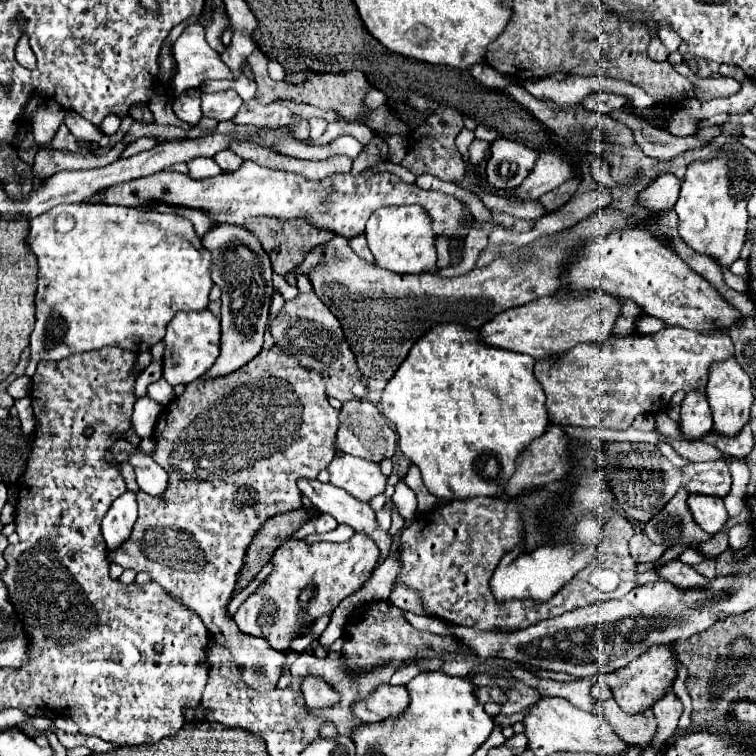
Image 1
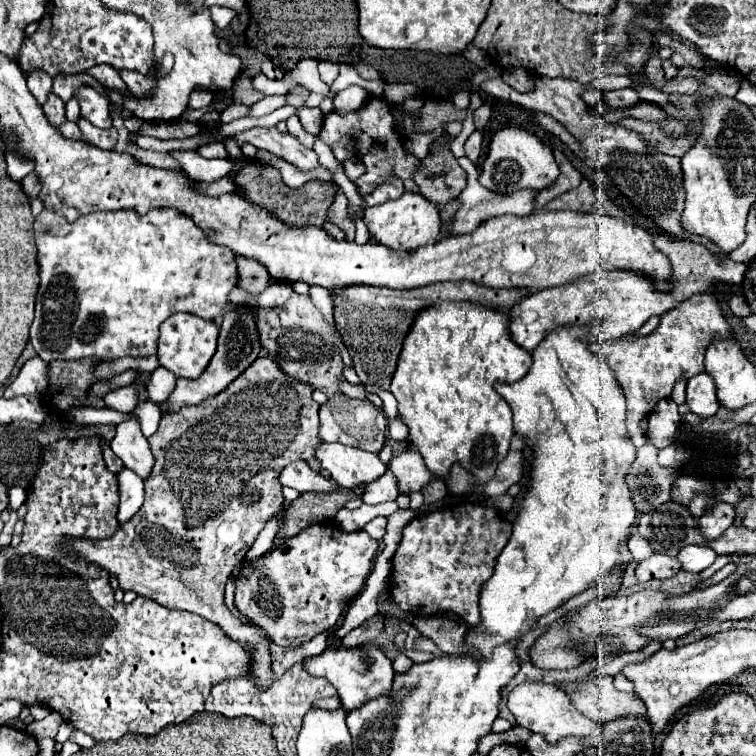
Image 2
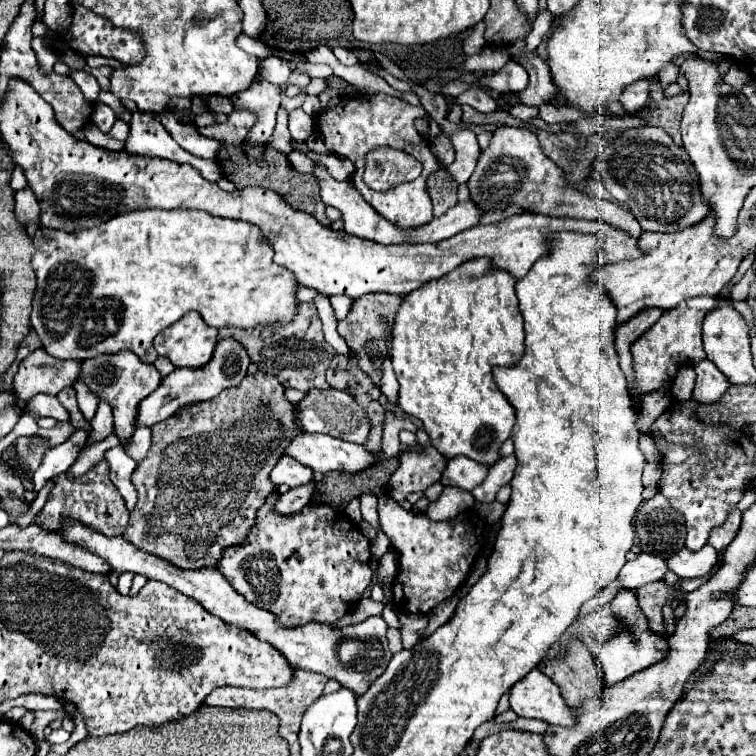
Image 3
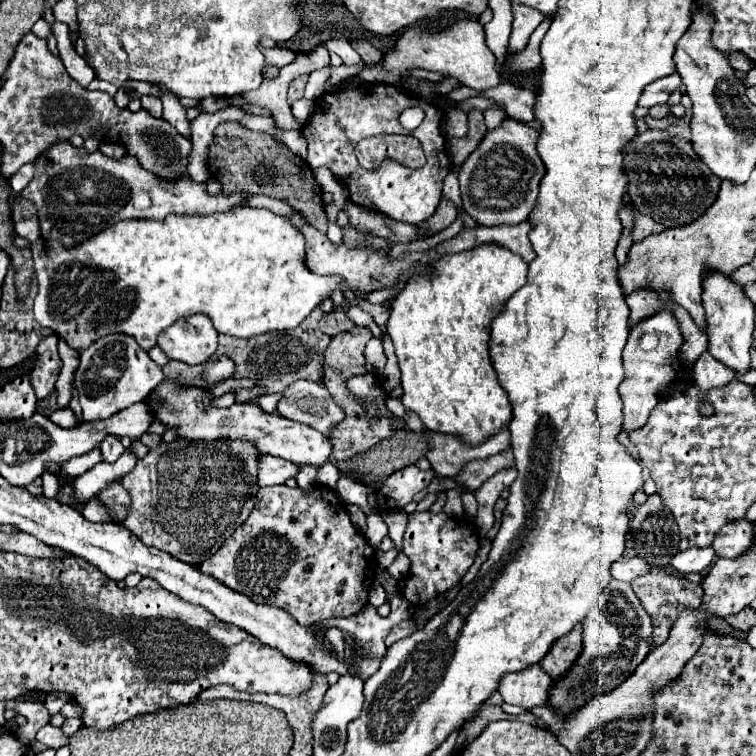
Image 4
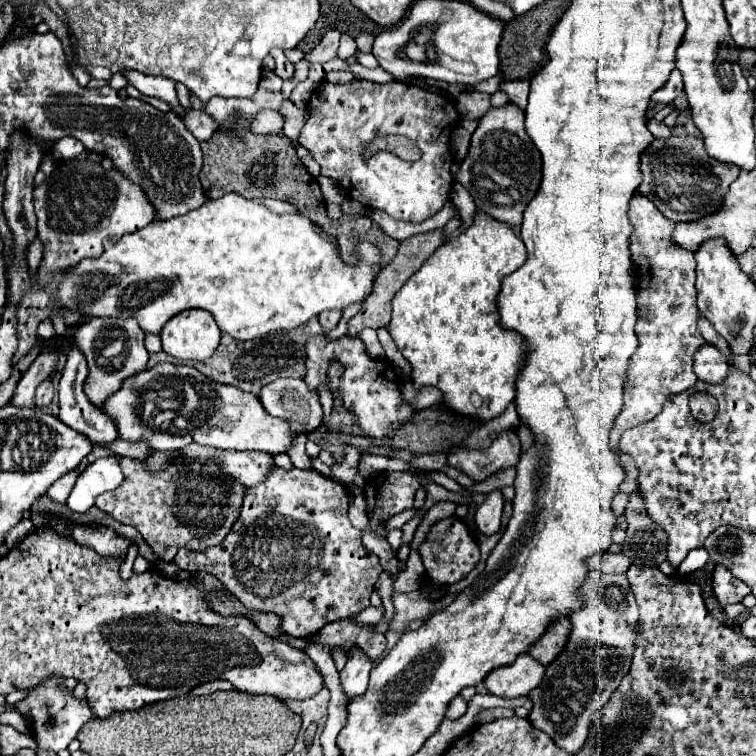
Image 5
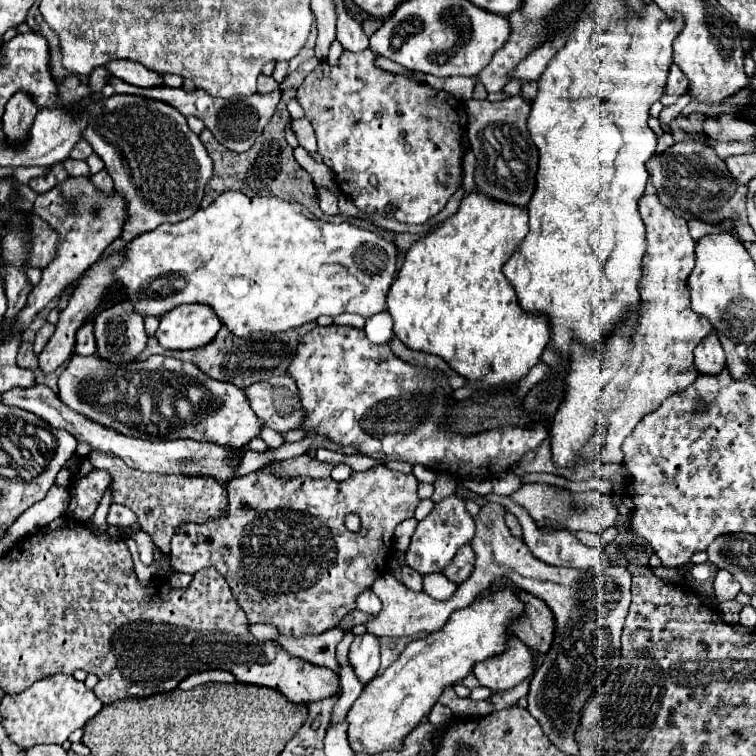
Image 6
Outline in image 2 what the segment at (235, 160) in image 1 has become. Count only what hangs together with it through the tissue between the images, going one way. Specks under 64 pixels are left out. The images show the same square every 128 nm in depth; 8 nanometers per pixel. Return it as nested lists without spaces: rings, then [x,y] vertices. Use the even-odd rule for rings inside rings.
[[[212,142],[212,144],[200,146],[198,154],[202,154],[204,158],[228,158],[228,150],[222,142]]]

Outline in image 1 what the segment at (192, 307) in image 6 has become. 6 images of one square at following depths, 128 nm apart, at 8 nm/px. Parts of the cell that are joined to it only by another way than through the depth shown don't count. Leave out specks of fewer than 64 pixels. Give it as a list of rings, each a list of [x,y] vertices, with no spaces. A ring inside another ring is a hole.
[[[178,312],[164,336],[164,378],[168,384],[190,384],[212,368],[220,356],[220,320],[210,312]]]

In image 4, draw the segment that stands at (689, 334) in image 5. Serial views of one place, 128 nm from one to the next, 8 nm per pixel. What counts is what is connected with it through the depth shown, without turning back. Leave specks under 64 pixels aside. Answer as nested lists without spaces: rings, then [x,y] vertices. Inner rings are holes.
[[[632,210],[632,212],[634,212],[634,218],[636,218],[634,240],[642,240],[642,238],[646,238],[646,236],[650,236],[650,234],[658,234],[658,232],[664,230],[664,226],[658,224],[658,222],[654,222],[650,216],[644,216],[644,214],[636,212],[636,210]],[[658,312],[630,330],[628,344],[624,348],[624,370],[626,382],[622,382],[622,400],[624,400],[624,432],[638,430],[646,424],[652,408],[658,404],[658,388],[674,386],[680,382],[680,376],[688,372],[678,360],[678,350],[684,338],[678,328],[678,320],[670,312]]]

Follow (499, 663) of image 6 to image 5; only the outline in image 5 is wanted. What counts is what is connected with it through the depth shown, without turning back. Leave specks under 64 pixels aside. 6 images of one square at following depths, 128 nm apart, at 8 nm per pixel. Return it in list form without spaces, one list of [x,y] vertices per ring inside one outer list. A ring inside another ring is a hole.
[[[524,654],[518,656],[514,664],[492,670],[492,674],[488,674],[488,678],[484,680],[484,686],[500,698],[528,698],[532,688],[540,686],[542,678],[544,666],[536,662],[530,654]]]

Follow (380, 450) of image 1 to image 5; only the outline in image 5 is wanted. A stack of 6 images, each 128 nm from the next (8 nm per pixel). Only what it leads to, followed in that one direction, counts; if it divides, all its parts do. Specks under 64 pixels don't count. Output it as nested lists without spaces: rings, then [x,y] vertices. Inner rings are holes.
[[[278,378],[262,388],[260,402],[268,414],[288,420],[292,430],[314,432],[322,424],[324,410],[318,394],[312,392],[304,380]]]

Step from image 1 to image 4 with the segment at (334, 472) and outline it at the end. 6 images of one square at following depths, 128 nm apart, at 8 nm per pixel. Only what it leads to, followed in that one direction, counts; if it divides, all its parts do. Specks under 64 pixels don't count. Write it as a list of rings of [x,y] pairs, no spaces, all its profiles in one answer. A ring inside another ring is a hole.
[[[164,380],[148,398],[148,406],[156,414],[156,420],[164,422],[166,428],[176,428],[182,438],[188,440],[250,440],[264,454],[280,456],[294,464],[310,464],[322,466],[330,460],[332,442],[326,434],[308,428],[306,424],[298,424],[286,420],[278,414],[264,412],[258,404],[232,404],[230,408],[210,408],[214,398],[198,386],[182,386],[178,380]]]

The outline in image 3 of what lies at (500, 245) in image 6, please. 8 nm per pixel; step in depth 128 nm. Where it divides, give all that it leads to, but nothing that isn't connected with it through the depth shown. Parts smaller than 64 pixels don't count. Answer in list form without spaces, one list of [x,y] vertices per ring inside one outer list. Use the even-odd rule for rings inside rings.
[[[476,258],[470,260],[462,266],[458,266],[454,272],[450,272],[448,276],[436,280],[436,282],[428,282],[424,286],[420,286],[418,290],[410,292],[408,296],[404,296],[404,304],[400,306],[398,314],[396,314],[396,322],[394,322],[394,340],[392,340],[392,366],[400,384],[398,390],[398,404],[402,406],[402,410],[414,418],[418,418],[422,422],[422,428],[426,430],[430,444],[444,456],[444,458],[456,458],[460,454],[466,454],[470,460],[484,464],[484,466],[492,466],[498,458],[500,458],[500,446],[506,438],[510,438],[512,426],[514,426],[514,408],[510,406],[510,402],[504,398],[504,394],[496,388],[494,378],[492,378],[492,368],[494,366],[516,366],[524,354],[524,320],[518,312],[518,298],[514,294],[514,286],[516,280],[502,270],[494,270],[486,258]]]

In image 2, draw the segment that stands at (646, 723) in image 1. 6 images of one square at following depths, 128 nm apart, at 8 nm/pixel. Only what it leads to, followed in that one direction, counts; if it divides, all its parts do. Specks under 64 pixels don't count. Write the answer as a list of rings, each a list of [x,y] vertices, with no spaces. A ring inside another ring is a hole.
[[[590,678],[584,684],[556,684],[562,690],[568,690],[572,704],[590,720],[598,724],[608,724],[618,718],[628,718],[628,716],[646,716],[646,706],[644,702],[634,694],[634,692],[618,692],[612,686],[612,678]]]

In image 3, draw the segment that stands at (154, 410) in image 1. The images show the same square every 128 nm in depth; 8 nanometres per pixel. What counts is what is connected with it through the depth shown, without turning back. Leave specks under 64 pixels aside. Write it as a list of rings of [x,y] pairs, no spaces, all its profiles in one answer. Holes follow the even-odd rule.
[[[140,426],[140,428],[136,430],[136,434],[134,434],[132,442],[126,446],[126,452],[128,452],[136,462],[140,462],[140,460],[146,456],[148,448],[150,448],[150,438],[152,438],[150,428]]]

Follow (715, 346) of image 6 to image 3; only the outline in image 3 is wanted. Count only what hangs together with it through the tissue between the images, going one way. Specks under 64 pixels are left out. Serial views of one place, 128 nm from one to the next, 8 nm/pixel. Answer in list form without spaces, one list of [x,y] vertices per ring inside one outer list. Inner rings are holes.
[[[702,360],[698,366],[694,366],[696,372],[696,386],[692,390],[692,400],[698,404],[714,404],[720,400],[720,396],[728,390],[728,380],[722,376],[720,370],[716,370],[710,360]]]

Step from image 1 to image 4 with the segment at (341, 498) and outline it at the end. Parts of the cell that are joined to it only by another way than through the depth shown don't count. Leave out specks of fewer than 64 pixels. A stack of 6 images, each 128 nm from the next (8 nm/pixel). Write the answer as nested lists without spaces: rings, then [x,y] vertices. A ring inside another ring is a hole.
[[[270,454],[260,456],[258,466],[260,466],[258,468],[258,484],[262,488],[284,484],[288,478],[294,478],[298,474],[296,464],[292,464],[288,460],[282,460],[282,458],[276,458],[276,456],[270,456]]]

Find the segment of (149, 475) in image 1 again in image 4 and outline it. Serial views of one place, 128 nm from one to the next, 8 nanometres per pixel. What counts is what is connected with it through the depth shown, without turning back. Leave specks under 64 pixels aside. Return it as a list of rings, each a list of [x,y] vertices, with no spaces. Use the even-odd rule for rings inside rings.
[[[114,334],[98,340],[90,348],[80,352],[80,366],[76,370],[76,390],[84,410],[84,420],[104,420],[140,400],[144,400],[152,388],[164,380],[162,368],[150,360],[134,338],[124,334]]]

